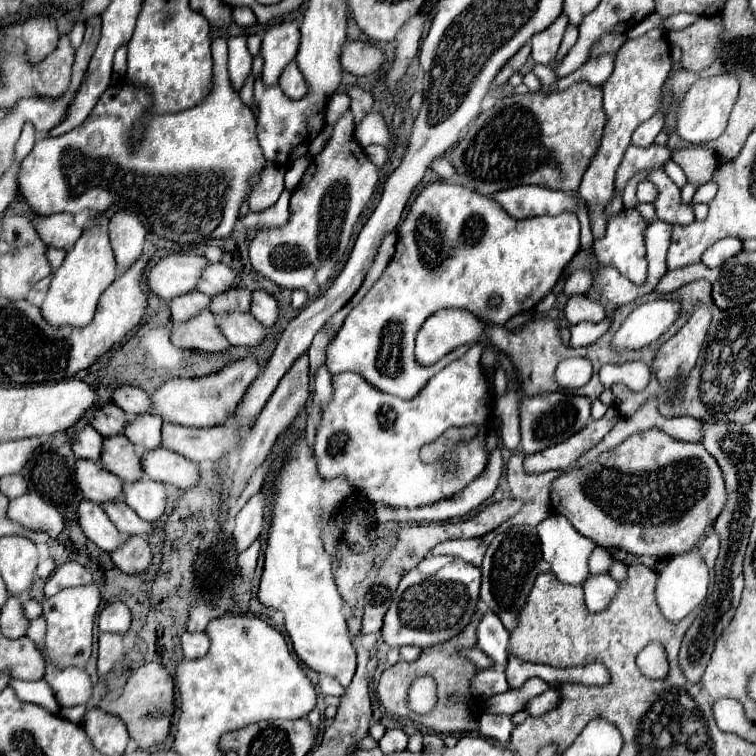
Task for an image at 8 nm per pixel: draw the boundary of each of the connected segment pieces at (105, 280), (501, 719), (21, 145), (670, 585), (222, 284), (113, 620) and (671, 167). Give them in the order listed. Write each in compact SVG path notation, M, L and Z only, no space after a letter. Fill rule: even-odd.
M104 227L86 229L84 235L76 241L76 245L68 249L64 263L56 269L48 295L40 305L42 317L54 327L66 327L66 325L86 327L94 319L94 311L102 291L106 291L106 287L110 287L114 279L116 279L116 263L108 231Z
M482 713L480 715L480 733L484 737L496 739L500 743L508 743L510 733L512 733L512 721L508 715L492 715L492 713Z
M26 123L24 129L22 129L22 135L20 135L20 141L16 145L16 151L18 151L16 157L18 157L18 161L22 161L32 151L34 141L36 141L36 129L34 129L32 123Z
M700 543L694 545L694 551L686 551L686 555L674 555L664 563L664 567L658 573L658 583L656 583L656 603L660 611L670 619L670 621L682 621L694 607L698 607L706 595L708 595L708 567L698 551Z
M212 263L204 269L202 279L198 283L198 291L206 295L220 295L222 291L228 291L230 287L244 287L238 273L232 271L224 263Z
M122 601L106 605L102 609L100 617L98 617L98 629L102 633L108 631L108 633L124 635L130 629L130 623L132 623L132 613L130 613L130 609Z
M668 159L668 161L664 163L664 173L666 173L678 187L684 187L684 183L686 183L686 175L684 175L682 167L678 167L678 163L674 163L672 159Z

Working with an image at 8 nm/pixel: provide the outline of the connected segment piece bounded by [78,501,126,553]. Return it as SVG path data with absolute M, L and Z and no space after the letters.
M82 501L78 507L78 523L84 535L92 539L102 551L116 551L126 541L126 537L114 527L114 523L98 503Z

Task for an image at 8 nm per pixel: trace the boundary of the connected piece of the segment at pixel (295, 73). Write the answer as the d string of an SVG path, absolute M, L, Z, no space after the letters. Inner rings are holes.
M295 60L284 69L278 85L286 96L294 100L302 99L308 93L308 86Z

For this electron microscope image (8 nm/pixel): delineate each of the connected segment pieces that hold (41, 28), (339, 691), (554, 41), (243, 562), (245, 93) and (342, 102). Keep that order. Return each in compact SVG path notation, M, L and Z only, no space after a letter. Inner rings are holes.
M32 17L22 27L22 39L26 43L26 59L28 63L40 63L54 51L54 45L58 43L58 31L56 21L52 17Z
M322 677L322 679L320 679L320 691L322 691L324 695L336 695L336 697L342 697L346 689L344 689L334 677Z
M560 15L546 31L542 31L542 35L536 35L532 39L532 59L536 63L542 63L542 65L552 63L552 59L556 57L556 51L562 43L566 27L568 27L568 19L564 15Z
M256 539L246 551L242 551L238 555L238 567L240 567L240 573L242 573L244 579L254 575L256 561L258 561L258 555L260 555L260 547L262 547L262 543L260 543L260 539Z
M252 74L249 75L248 79L246 80L246 83L244 84L244 87L240 90L239 96L242 99L243 103L249 106L254 115L257 116L258 110L257 107L253 101L253 86L254 86L254 80Z
M336 93L330 97L330 107L326 107L326 125L334 125L338 121L338 115L342 111L350 111L350 95L346 93Z

